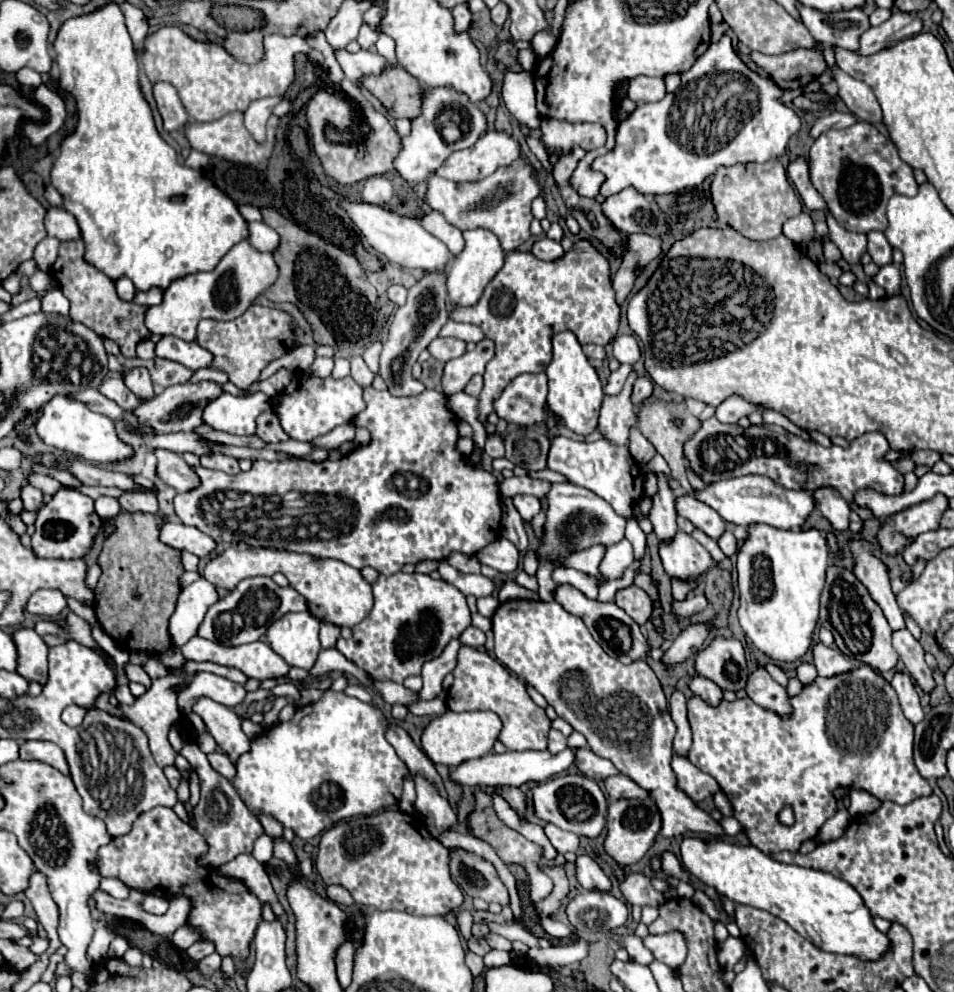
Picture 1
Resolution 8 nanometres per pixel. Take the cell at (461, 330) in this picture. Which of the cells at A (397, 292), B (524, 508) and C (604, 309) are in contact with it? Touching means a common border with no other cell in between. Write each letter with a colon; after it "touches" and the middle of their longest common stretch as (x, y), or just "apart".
A: apart
B: apart
C: touches (470, 323)

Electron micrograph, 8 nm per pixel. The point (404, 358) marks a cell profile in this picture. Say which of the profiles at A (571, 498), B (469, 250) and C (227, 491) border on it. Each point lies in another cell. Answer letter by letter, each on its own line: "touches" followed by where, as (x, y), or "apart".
A: apart
B: touches (446, 285)
C: touches (402, 395)

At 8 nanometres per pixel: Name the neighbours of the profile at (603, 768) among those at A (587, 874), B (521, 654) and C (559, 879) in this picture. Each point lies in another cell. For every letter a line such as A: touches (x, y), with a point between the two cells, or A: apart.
A: apart
B: touches (603, 757)
C: apart

